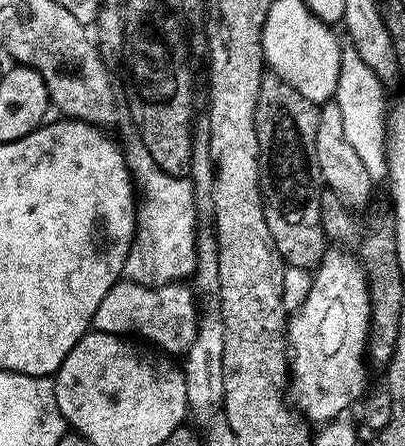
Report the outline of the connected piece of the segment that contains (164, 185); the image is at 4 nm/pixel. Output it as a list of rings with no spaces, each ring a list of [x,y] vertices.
[[[133,122],[127,125],[126,137],[120,144],[140,199],[136,204],[134,241],[128,250],[125,279],[151,286],[185,281],[193,277],[194,263],[198,260],[200,209],[193,183],[186,176],[164,174],[164,170],[156,166],[152,154],[148,154],[148,146],[144,146],[138,125]]]

